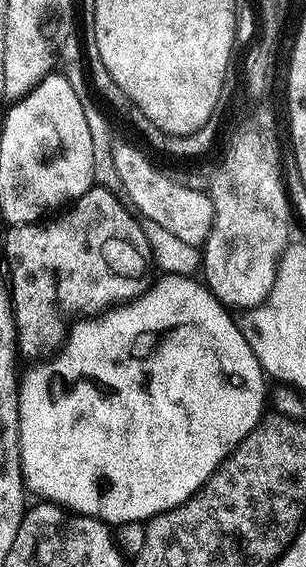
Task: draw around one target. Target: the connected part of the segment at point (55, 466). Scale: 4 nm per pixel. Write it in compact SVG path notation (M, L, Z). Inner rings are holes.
M167 274L159 277L161 280L156 285L145 287L139 296L120 304L117 304L99 314L93 315L91 318L80 318L71 325L71 332L78 332L78 348L86 348L86 360L78 360L74 370L70 368L70 378L56 378L56 384L52 384L52 394L46 396L46 388L44 384L36 384L38 386L38 394L36 396L20 396L20 472L24 475L24 487L29 493L32 492L44 502L58 504L62 508L68 509L69 512L75 512L82 516L94 516L97 520L104 521L109 526L119 526L122 524L139 524L147 522L152 517L169 512L170 509L178 507L182 502L186 502L198 491L201 486L208 481L214 474L214 470L222 463L223 460L233 452L237 446L244 441L250 434L250 430L254 430L254 426L259 422L261 416L265 415L264 408L264 380L266 381L266 373L261 368L256 352L250 346L250 342L244 337L244 328L236 325L236 320L231 316L233 314L227 307L221 304L220 300L208 288L207 284L199 279L191 276L170 276Z

